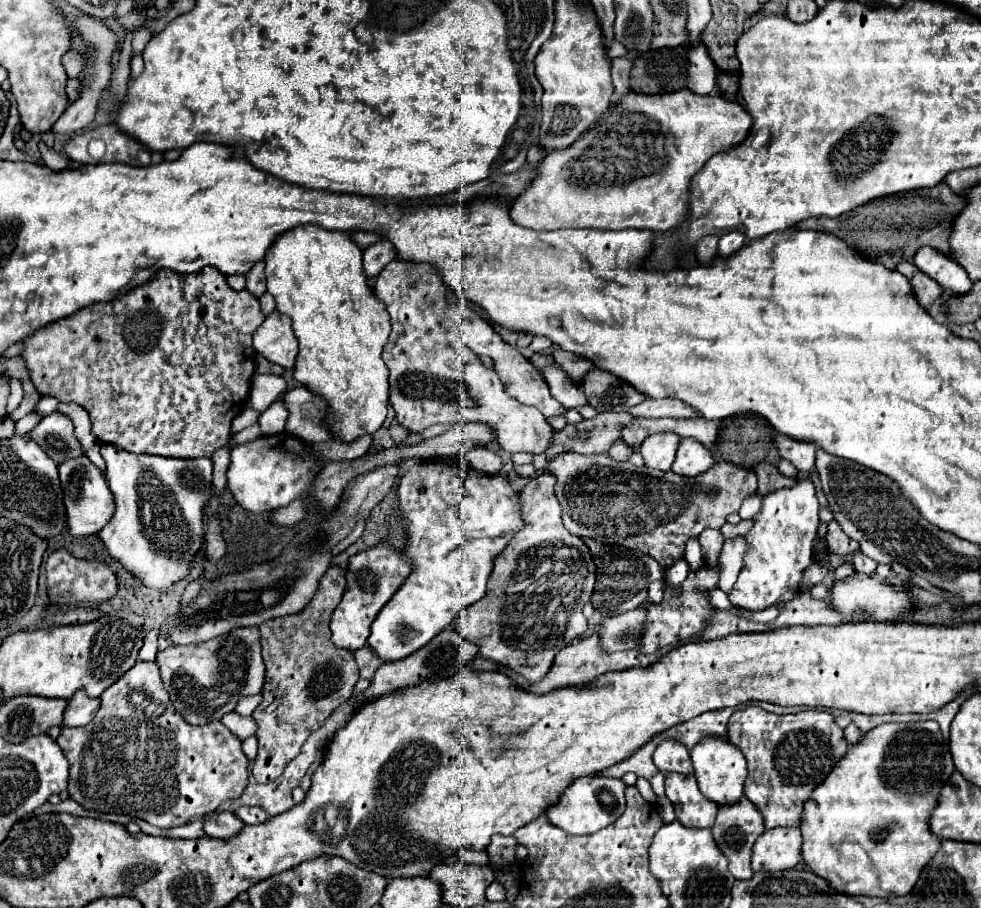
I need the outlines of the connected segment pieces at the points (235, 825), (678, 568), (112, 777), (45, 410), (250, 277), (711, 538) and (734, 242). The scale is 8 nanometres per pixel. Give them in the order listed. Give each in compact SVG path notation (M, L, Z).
M222 811L222 813L212 813L212 819L204 825L204 831L208 837L226 839L238 835L242 827L244 827L242 819L238 819L232 811Z
M680 557L678 561L674 561L672 567L666 569L666 583L676 589L688 577L688 573L690 573L690 565L684 557Z
M138 661L122 681L116 681L100 695L102 705L96 717L84 727L62 727L56 743L70 763L68 791L74 801L86 809L102 813L124 813L144 819L156 827L180 827L196 815L212 813L224 799L240 797L248 783L248 759L242 751L242 741L232 735L220 721L206 725L190 725L170 705L170 697L162 685L158 665Z
M46 395L46 397L42 397L42 401L38 401L38 405L36 405L36 411L40 413L40 415L50 415L52 411L56 411L56 407L58 407L58 399L56 397L52 397L52 395Z
M258 261L248 273L246 273L246 289L254 295L260 297L266 293L266 279L264 279L264 261Z
M704 529L700 533L700 545L702 545L702 555L706 565L716 565L718 555L722 551L722 543L724 543L724 535L716 529Z
M726 233L720 237L720 243L718 243L718 253L722 257L728 257L730 253L738 251L742 245L744 245L746 237L742 233Z

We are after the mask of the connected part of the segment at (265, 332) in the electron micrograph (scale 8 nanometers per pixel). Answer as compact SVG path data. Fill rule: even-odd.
M272 311L254 333L254 349L268 361L292 369L298 355L298 339L288 315Z

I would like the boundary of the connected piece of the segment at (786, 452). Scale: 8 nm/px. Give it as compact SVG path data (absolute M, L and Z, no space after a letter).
M778 435L776 445L780 451L780 457L788 459L798 471L810 473L814 469L814 455L816 455L816 445L810 441L796 441L792 437Z

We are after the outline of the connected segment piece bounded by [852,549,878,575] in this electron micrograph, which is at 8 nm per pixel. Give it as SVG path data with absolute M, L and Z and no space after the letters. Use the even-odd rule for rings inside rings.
M860 549L852 555L852 563L854 563L854 567L856 567L856 571L860 571L860 573L874 573L876 571L876 561L872 561L870 557L866 557Z

